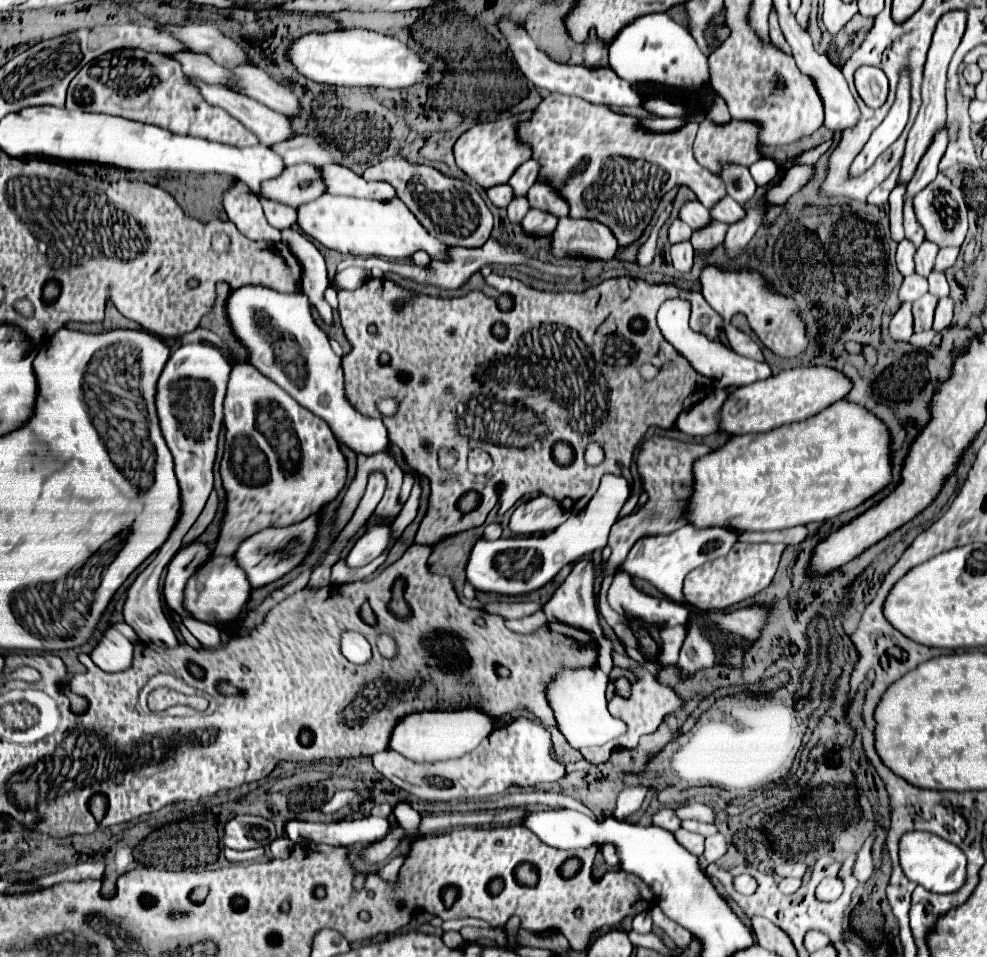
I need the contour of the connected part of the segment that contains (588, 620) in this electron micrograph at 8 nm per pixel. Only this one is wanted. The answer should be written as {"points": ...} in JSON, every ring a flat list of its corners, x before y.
{"points":[[579,560,579,564,573,566,571,574,567,580,555,590,553,598,543,606,543,612,549,622,563,622,573,628,589,632,593,638,603,636,603,626,599,622,599,614,595,608,595,594,593,594,593,582,595,582,595,572,593,572,593,562,591,560]]}

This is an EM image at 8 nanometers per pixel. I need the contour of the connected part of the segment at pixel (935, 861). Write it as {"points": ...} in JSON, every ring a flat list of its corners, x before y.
{"points":[[913,830,913,832,905,832,899,840,899,864,903,874,927,888,929,892,955,892,965,884,965,854,951,842,931,834,931,832,921,832,921,830]]}

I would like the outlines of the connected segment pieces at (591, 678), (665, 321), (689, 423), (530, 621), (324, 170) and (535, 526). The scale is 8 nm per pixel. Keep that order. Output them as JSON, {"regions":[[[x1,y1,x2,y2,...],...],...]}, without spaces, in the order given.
{"regions":[[[598,664,592,668,561,668,561,672,557,672,551,682,547,682,545,698,553,710,557,730,565,736,571,748,581,750,587,746,601,746,625,732,625,724,613,718,607,710,607,684,609,678]],[[667,300,657,314,657,324,659,330,663,334,663,338,677,350,681,352,681,356,687,356,689,364,697,370,697,374,715,380,714,387,717,389,739,388,757,380,765,380,771,376,771,370,765,362,757,362,745,356,739,356,737,352,733,352,727,344,719,342,719,340,711,340,709,336,703,336,701,332,691,330,689,326,689,310,691,307,685,300]],[[713,390,701,402,681,412,681,416,677,418,679,430,691,436,707,436,707,434,717,432,719,412,721,412,725,398,727,398,725,390]],[[537,612,533,616,527,618,519,618,519,620,509,620,507,622,509,630,513,632,521,632,521,634,533,634,537,630]],[[323,164,319,166,319,172,321,172,321,180,325,180,325,188,329,194,371,198,371,200,395,198,395,190,387,182,367,182,345,166]],[[537,496,527,502,521,502,511,514,509,528,513,534,545,534,553,531,570,516,557,500,549,496]]]}

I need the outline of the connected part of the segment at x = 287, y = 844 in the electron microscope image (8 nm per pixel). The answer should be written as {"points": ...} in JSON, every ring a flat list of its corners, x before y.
{"points":[[285,836,285,838,277,838,273,844,271,844,271,852,275,858,287,858,293,850,293,842]]}

